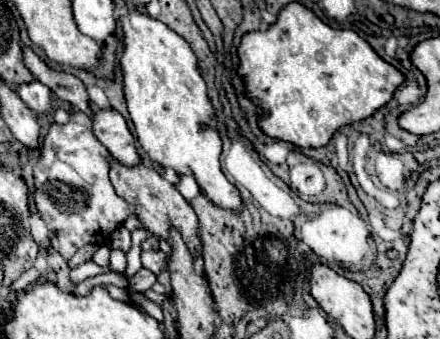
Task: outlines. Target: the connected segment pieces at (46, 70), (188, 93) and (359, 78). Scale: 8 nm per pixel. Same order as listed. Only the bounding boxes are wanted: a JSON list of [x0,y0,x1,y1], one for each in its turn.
[[23,47,89,113],[119,9,241,209],[237,3,405,147]]

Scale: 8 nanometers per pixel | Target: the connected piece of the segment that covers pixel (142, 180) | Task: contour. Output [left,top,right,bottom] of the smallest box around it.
[109,161,201,255]

